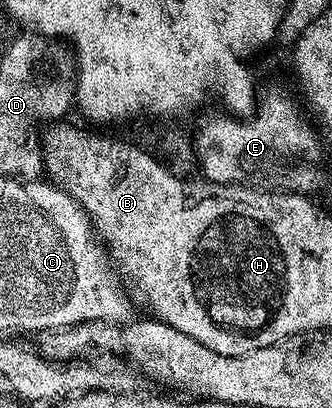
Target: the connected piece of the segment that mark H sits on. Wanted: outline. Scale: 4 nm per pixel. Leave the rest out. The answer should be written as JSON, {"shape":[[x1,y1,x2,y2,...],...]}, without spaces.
{"shape":[[218,212,218,216,198,232,198,240,194,240,194,248,190,248,186,280,190,280,190,292,194,292,198,308,202,308,202,316,206,316,218,332,254,340,254,336,262,336,262,332,278,320,278,312,282,312,282,304,286,304,286,292,290,292,290,264,286,264,286,252,282,252,282,244,278,244,278,236,274,236,274,228,270,228,266,220,246,216,246,212]]}

